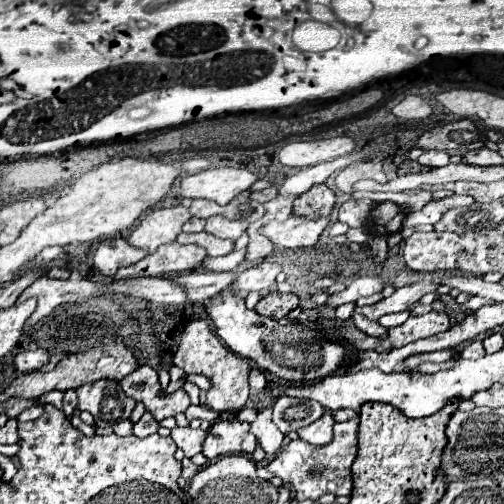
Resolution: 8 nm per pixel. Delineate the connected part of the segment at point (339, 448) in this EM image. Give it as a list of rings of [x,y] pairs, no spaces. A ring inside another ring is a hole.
[[[358,416],[348,422],[336,422],[334,424],[334,438],[326,446],[312,446],[302,440],[292,440],[288,446],[282,448],[282,452],[266,466],[272,474],[280,476],[284,482],[292,484],[298,500],[318,500],[324,494],[336,494],[336,496],[350,496],[352,492],[352,474],[350,466],[354,462],[356,450],[358,450]]]

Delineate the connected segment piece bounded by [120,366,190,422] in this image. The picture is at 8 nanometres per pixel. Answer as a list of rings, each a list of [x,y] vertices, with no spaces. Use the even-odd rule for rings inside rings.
[[[140,366],[132,374],[128,374],[120,382],[120,388],[126,396],[134,398],[136,402],[142,402],[146,412],[150,412],[158,422],[176,416],[190,406],[190,398],[182,388],[170,396],[164,396],[157,371],[150,366]]]

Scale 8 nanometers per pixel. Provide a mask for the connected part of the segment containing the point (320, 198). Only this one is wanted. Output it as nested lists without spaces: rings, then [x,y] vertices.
[[[318,184],[294,200],[292,214],[304,218],[330,216],[334,202],[336,202],[336,194],[326,184]]]

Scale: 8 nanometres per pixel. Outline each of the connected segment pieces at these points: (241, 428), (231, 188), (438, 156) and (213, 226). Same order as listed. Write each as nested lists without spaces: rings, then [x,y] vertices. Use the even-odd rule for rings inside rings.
[[[240,420],[216,422],[204,440],[202,454],[208,460],[226,454],[252,454],[256,450],[256,438],[250,434],[250,424]]]
[[[214,168],[184,176],[180,182],[180,194],[184,198],[206,198],[226,206],[254,182],[256,176],[244,168]]]
[[[422,152],[422,156],[418,158],[418,164],[422,166],[430,166],[430,168],[440,168],[440,166],[446,166],[450,162],[450,156],[448,152]]]
[[[210,216],[206,220],[206,232],[218,236],[218,238],[240,238],[240,234],[246,230],[248,224],[244,222],[238,222],[238,220],[228,220],[228,218],[222,218],[222,216]]]

